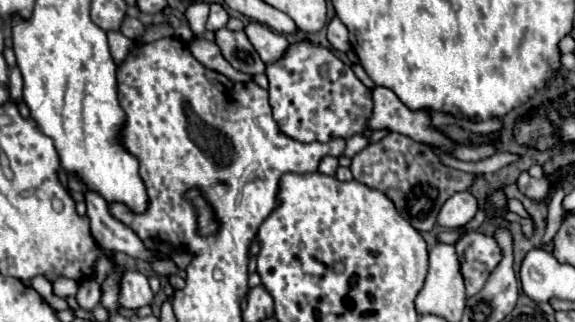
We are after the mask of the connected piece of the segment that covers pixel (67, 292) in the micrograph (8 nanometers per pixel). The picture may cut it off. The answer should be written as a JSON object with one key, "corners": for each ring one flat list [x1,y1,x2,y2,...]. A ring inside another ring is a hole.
{"corners":[[56,277,52,281,52,287,58,297,74,297,78,291,78,281,68,279,68,277]]}

